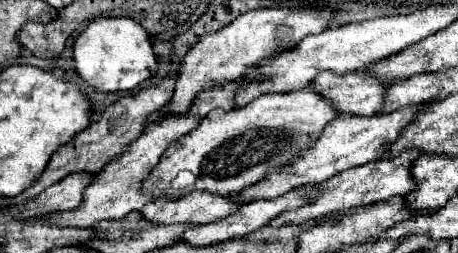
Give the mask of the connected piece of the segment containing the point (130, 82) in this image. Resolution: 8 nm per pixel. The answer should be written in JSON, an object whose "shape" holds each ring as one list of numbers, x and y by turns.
{"shape":[[130,17,94,19,74,43,74,61,78,75,104,93,132,91,146,79,154,77,158,71,150,35]]}

